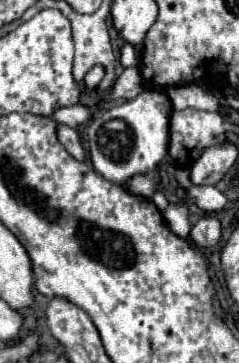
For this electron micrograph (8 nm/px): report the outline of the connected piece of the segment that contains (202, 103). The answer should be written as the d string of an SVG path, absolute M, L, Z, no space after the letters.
M195 83L169 87L169 99L173 103L173 109L193 107L193 109L203 109L203 111L221 111L221 103Z

